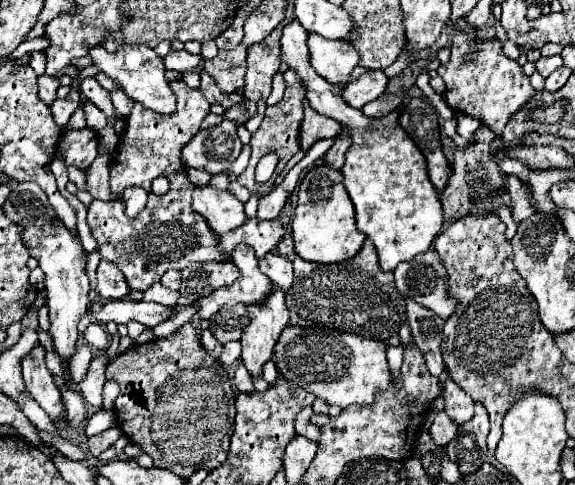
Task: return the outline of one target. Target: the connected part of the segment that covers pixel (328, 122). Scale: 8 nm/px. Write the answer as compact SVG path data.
M305 102L305 116L303 116L303 122L301 122L301 132L299 132L299 146L301 146L301 150L307 150L309 146L313 146L315 142L319 142L323 138L337 136L339 128L341 126L339 126L337 120L317 114Z

